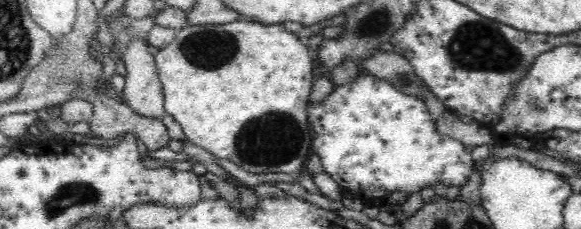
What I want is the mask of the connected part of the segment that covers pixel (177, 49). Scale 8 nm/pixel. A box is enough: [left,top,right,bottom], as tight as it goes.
[155,18,313,174]

